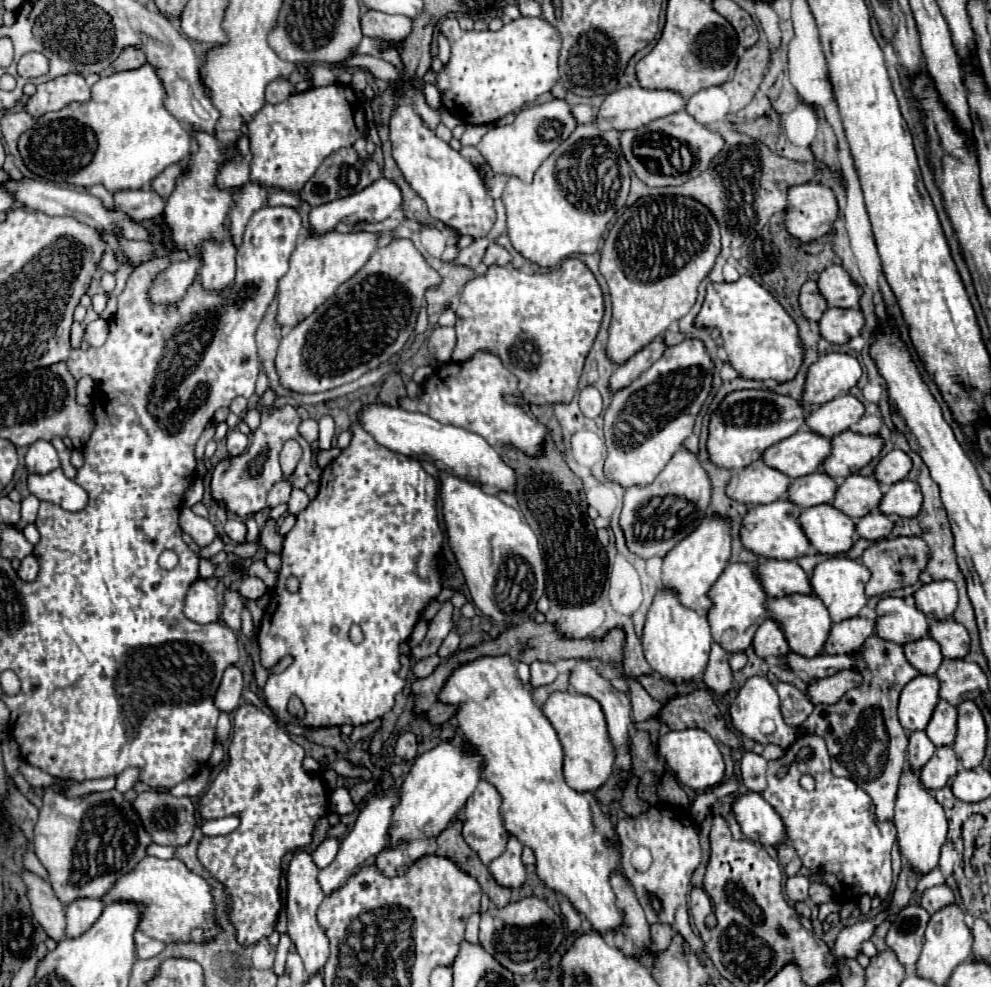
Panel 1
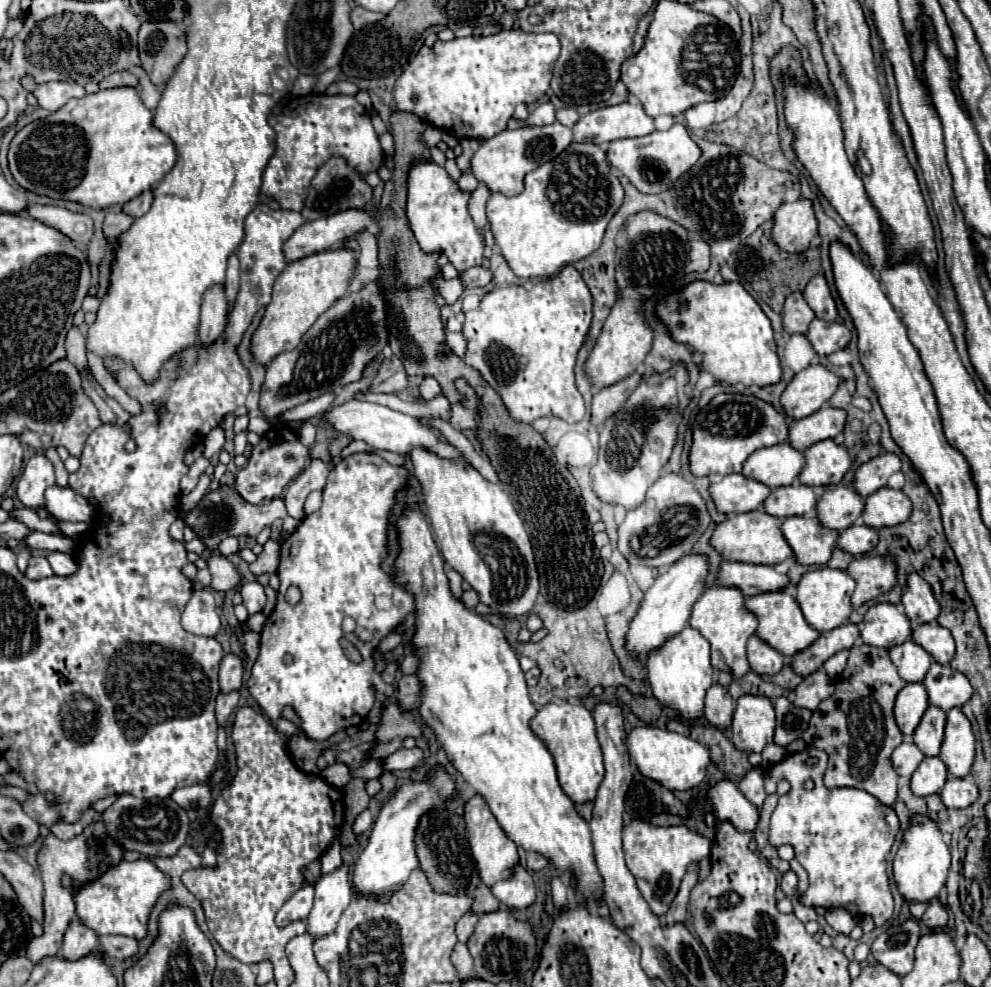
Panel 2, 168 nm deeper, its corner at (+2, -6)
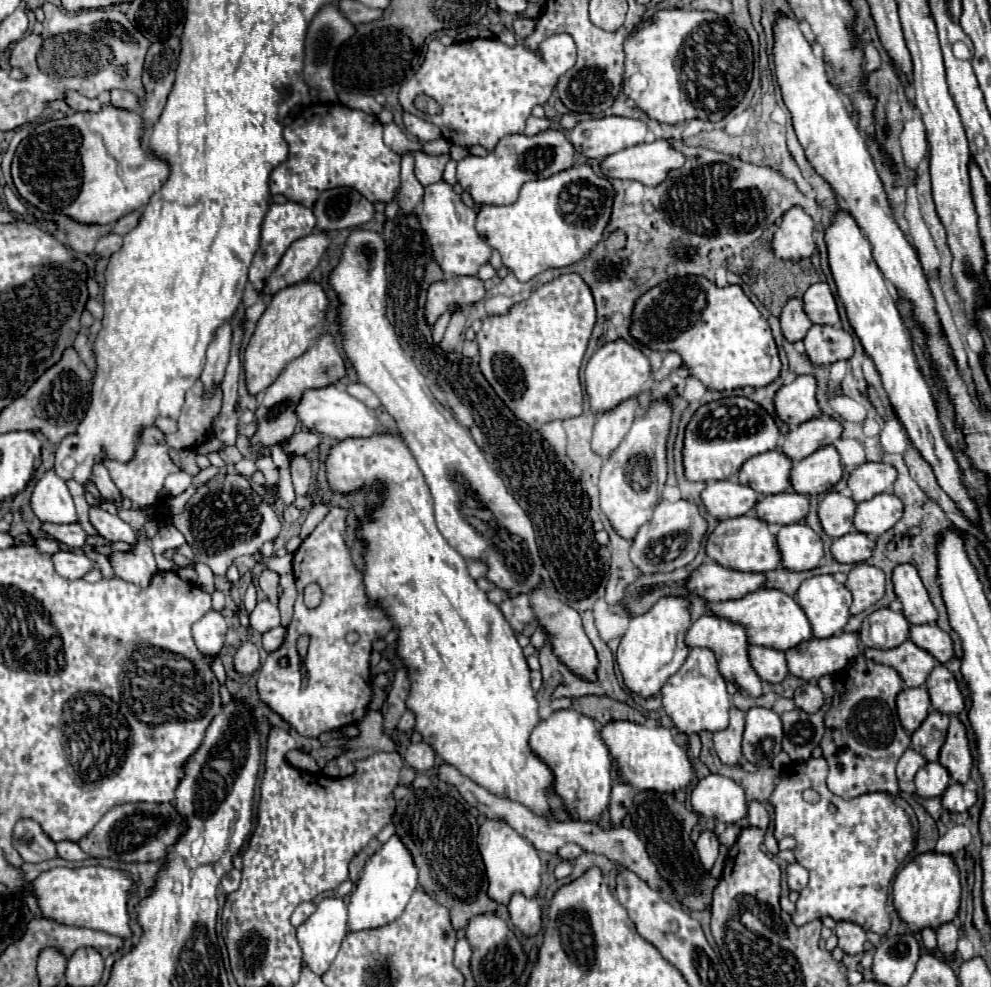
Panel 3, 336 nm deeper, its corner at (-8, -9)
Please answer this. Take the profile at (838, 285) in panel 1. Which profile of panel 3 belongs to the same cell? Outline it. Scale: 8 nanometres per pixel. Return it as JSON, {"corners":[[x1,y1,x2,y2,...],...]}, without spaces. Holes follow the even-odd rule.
{"corners":[[828,283,810,285,808,291,804,293,802,301,804,301,804,311,806,311,806,315,810,317,812,323,840,325,836,301,834,301,834,295,832,295]]}

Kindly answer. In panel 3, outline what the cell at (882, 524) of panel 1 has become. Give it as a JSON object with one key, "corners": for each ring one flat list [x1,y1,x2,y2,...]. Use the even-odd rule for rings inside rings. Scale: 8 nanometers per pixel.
{"corners":[[858,531,846,533,844,537,832,541,832,557,838,563,850,563,850,565,864,563,872,555,872,549,874,549,874,541]]}

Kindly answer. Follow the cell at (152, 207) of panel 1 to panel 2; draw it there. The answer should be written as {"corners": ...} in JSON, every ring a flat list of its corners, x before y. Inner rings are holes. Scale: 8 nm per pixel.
{"corners":[[120,208,108,210,106,218,104,218,104,234,108,238,120,236,122,232,126,232,132,226,132,222,134,222,134,218,130,214,126,214,124,210,120,210]]}

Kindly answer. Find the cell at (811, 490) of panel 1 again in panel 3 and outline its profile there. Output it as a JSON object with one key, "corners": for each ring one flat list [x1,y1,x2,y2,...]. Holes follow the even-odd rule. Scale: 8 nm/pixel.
{"corners":[[796,491,766,495,758,499,758,505,754,505,756,517,762,517,762,521,770,525,798,523,808,515,808,509,808,499]]}

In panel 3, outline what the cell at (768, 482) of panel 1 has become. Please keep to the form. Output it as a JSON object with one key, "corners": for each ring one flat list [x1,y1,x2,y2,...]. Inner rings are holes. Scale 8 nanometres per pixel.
{"corners":[[708,481,706,489,700,493,700,499,706,511,716,519,730,519,746,515,754,509,758,501,758,493,746,485,726,481]]}

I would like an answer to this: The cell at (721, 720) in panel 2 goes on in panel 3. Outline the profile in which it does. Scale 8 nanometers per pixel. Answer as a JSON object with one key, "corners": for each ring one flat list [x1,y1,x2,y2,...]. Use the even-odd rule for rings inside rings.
{"corners":[[740,709,730,711,730,725,724,731,714,733,714,749,722,763,740,765,742,761,742,733,744,733,744,713]]}

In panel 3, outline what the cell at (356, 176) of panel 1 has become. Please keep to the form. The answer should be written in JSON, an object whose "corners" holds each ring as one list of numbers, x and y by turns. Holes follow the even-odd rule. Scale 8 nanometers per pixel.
{"corners":[[338,187,338,189,328,189,318,197,318,201,314,203,314,215,318,219,316,227,320,231,360,227,360,225,368,223,374,217,374,205,368,199,364,199,358,191,354,191,350,187]]}

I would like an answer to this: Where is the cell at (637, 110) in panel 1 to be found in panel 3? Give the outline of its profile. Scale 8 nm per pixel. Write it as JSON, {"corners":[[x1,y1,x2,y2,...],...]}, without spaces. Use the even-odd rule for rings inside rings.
{"corners":[[598,117,580,121,570,131,570,143,588,159,602,159,638,145,648,133,646,123,628,117]]}

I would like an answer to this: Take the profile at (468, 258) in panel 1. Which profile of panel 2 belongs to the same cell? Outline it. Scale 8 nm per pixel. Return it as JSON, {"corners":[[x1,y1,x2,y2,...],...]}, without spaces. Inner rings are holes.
{"corners":[[456,276,452,280,442,280,440,286,438,286,438,290,444,296,446,304,454,304,460,298,460,294,464,292,464,284,460,282,460,276]]}

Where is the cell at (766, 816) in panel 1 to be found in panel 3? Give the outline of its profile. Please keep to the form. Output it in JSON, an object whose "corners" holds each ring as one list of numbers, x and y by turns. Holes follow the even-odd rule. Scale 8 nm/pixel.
{"corners":[[712,773,694,783,690,803,696,813,724,823,736,823,748,813,744,789,732,779]]}

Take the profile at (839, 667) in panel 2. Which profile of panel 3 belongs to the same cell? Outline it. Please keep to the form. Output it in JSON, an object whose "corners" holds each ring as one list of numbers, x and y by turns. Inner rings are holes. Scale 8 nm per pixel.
{"corners":[[906,639,902,645,894,649,866,649,866,657,870,657,876,663,888,665,898,671,906,687,920,687,926,683,926,677,936,665,936,659,914,645,910,639]]}

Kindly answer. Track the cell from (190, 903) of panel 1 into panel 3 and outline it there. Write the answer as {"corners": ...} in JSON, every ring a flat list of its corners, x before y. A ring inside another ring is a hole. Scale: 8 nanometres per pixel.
{"corners":[[58,867,46,873,40,873,32,883,32,895,38,901,38,907,46,919,58,921,60,925,86,927,104,931,116,937,128,937,128,897,130,897,132,877,126,871,108,869,108,867,80,867,68,869]]}

